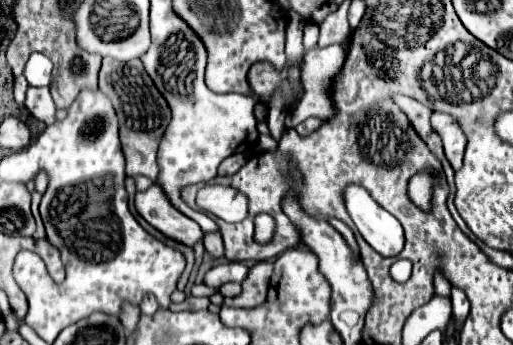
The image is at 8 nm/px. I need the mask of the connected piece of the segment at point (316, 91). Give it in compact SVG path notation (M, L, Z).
M331 44L321 50L309 50L305 54L301 78L307 88L307 94L297 104L295 112L291 112L285 118L287 128L295 128L299 122L303 122L309 116L319 116L319 118L333 116L329 84L337 76L343 60L345 60L343 44Z

